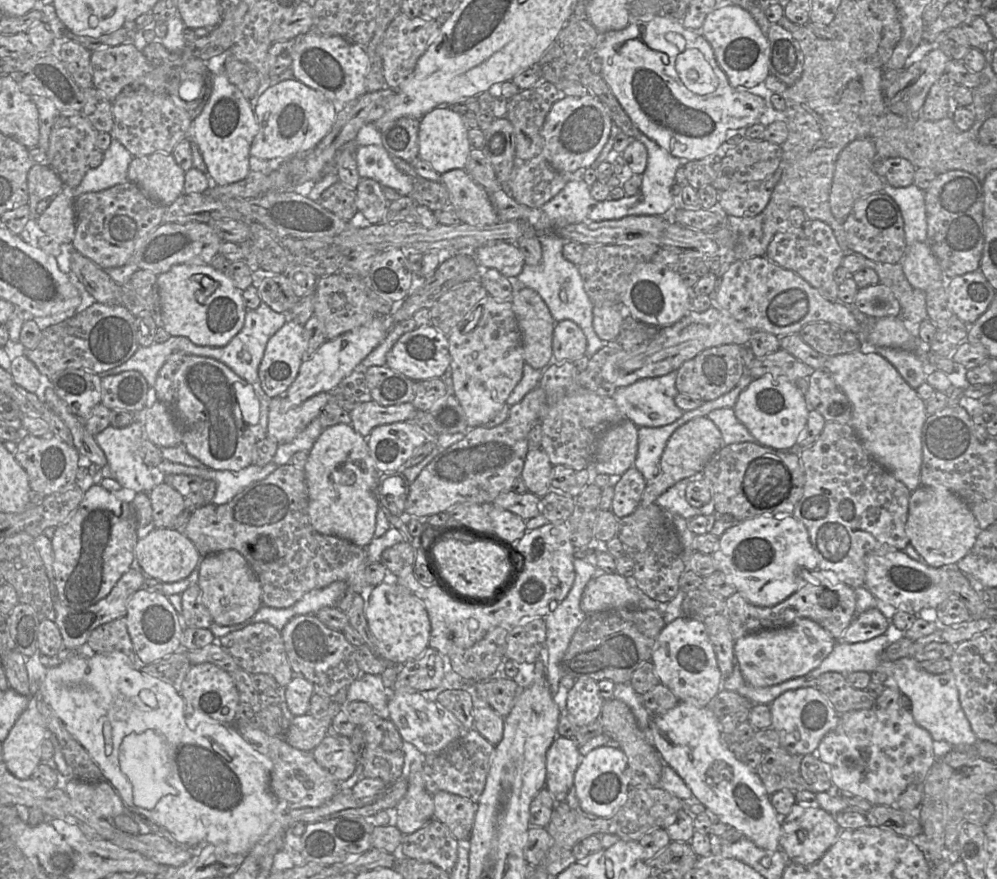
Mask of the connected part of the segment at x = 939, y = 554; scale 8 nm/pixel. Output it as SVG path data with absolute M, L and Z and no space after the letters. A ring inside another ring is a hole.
M921 485L911 492L905 530L909 544L935 568L956 564L971 551L981 531L967 503L942 485Z

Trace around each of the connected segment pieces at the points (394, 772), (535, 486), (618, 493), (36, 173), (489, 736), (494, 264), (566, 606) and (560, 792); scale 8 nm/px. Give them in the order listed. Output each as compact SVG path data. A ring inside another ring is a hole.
M366 744L359 761L365 778L381 779L386 785L395 783L402 774L404 755L402 751L385 751L381 745Z
M530 449L521 473L527 490L540 498L544 497L552 489L552 469L549 456L543 449Z
M631 467L621 475L620 480L614 486L614 497L611 511L621 519L633 513L640 505L642 494L646 486L643 475Z
M34 163L27 174L30 219L37 220L38 203L52 195L57 195L64 188L58 174L50 166Z
M466 686L472 696L474 729L493 745L497 745L503 737L504 717L489 706L477 694L476 687Z
M513 243L479 247L473 257L482 269L494 268L507 278L518 276L525 265L521 251Z
M575 553L573 560L574 570L575 570L575 580L566 598L554 606L554 608L544 617L546 623L546 640L545 647L547 651L547 664L545 667L545 679L550 685L550 690L553 694L553 698L558 692L559 680L564 675L562 670L561 660L564 652L566 651L568 644L579 625L586 617L586 613L582 611L580 607L581 596L586 584L594 577L598 577L604 574L596 566L585 562L579 553Z
M558 735L546 753L546 786L557 802L566 800L574 789L574 774L583 756L580 754L575 738Z

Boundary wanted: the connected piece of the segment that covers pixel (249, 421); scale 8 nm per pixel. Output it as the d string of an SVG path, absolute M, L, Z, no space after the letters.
M173 356L159 370L153 390L181 426L181 446L205 467L239 471L252 465L257 440L250 426L259 421L260 404L253 387L227 365L203 356Z

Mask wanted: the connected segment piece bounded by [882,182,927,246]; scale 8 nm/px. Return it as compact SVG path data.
M884 182L882 193L897 203L904 221L905 242L910 246L927 240L927 216L925 191L912 184L907 187L893 187Z

